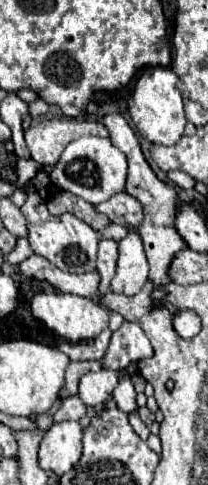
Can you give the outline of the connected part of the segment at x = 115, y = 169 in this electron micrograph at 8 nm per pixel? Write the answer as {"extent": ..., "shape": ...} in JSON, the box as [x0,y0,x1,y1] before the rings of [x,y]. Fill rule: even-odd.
{"extent":[49,136,127,204],"shape":[[[81,136],[77,140],[73,140],[71,144],[67,144],[59,162],[51,170],[49,178],[59,190],[73,192],[73,194],[81,196],[83,200],[87,200],[89,204],[99,204],[99,202],[109,200],[113,194],[125,190],[127,160],[125,160],[125,154],[119,152],[111,144],[109,138]]]}

